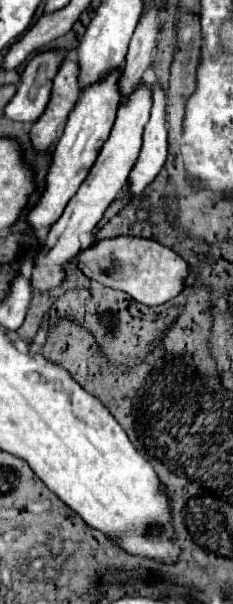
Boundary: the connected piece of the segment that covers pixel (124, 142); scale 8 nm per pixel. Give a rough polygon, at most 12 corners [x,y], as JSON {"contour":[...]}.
{"contour":[[153,83],[121,103],[93,169],[49,229],[35,291],[65,267],[127,183],[149,121]]}

